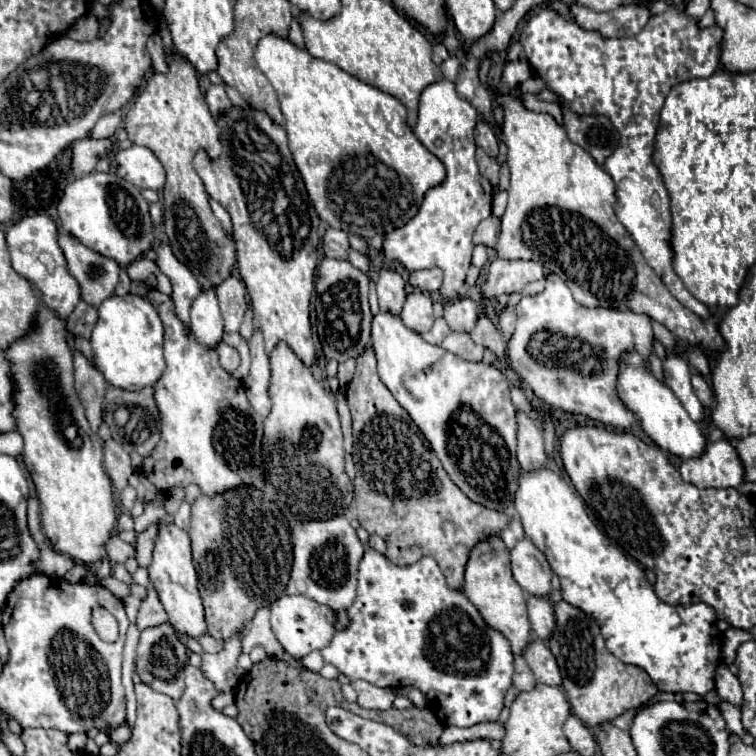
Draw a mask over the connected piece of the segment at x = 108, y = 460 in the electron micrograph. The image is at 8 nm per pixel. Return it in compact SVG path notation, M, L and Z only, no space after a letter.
M107 440L105 442L105 460L103 466L115 486L115 490L123 490L127 486L127 480L131 474L135 474L133 466L131 466L131 458L129 454L121 448L121 444L117 444L115 440Z

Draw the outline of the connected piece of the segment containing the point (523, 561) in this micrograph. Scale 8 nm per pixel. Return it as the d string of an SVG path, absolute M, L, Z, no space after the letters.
M521 538L511 550L511 568L519 586L529 594L547 596L551 592L553 570L545 554L529 538Z

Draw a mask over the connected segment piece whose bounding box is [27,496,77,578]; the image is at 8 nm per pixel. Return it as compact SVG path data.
M35 496L29 498L27 518L29 518L31 536L37 542L37 548L39 548L39 554L41 554L39 560L35 562L35 568L39 572L43 572L43 574L49 574L49 576L55 576L55 578L63 578L77 562L71 556L67 556L67 554L55 552L51 548L51 544L47 542L47 536L43 534L41 524L39 524L39 500Z

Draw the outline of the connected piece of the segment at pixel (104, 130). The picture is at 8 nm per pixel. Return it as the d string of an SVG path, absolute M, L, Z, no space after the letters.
M121 112L101 116L91 130L91 138L97 138L97 140L99 138L111 138L115 134L115 130L119 128L119 124L121 124Z

